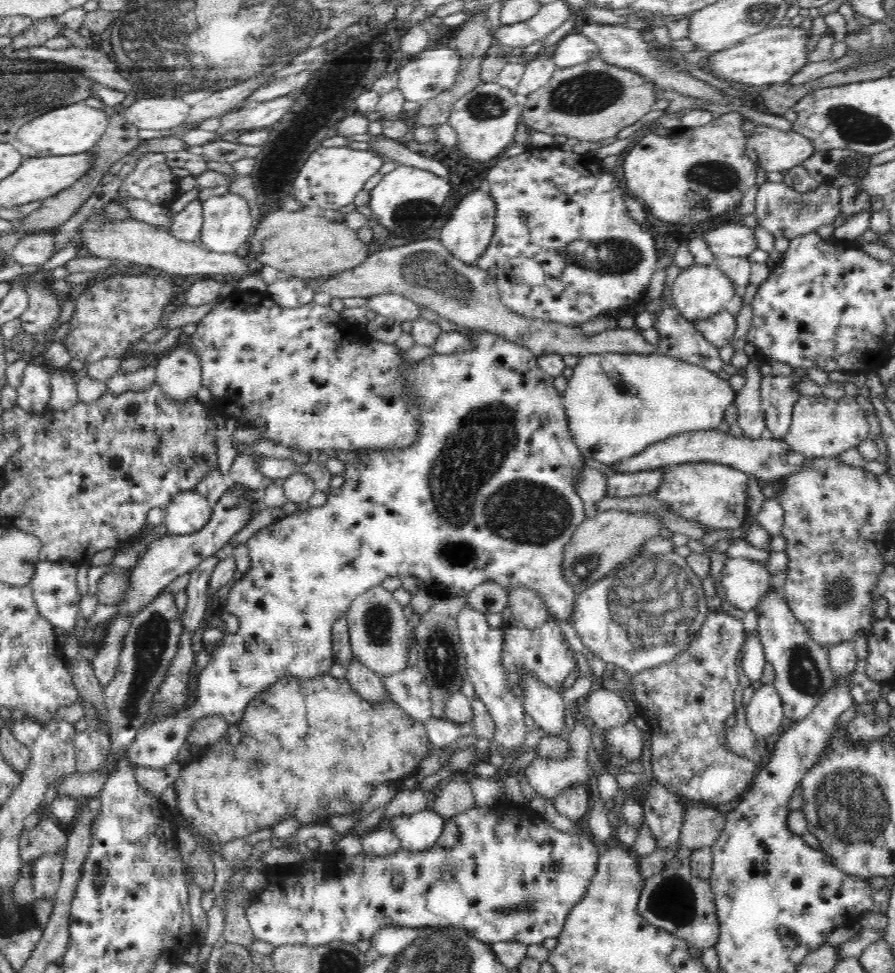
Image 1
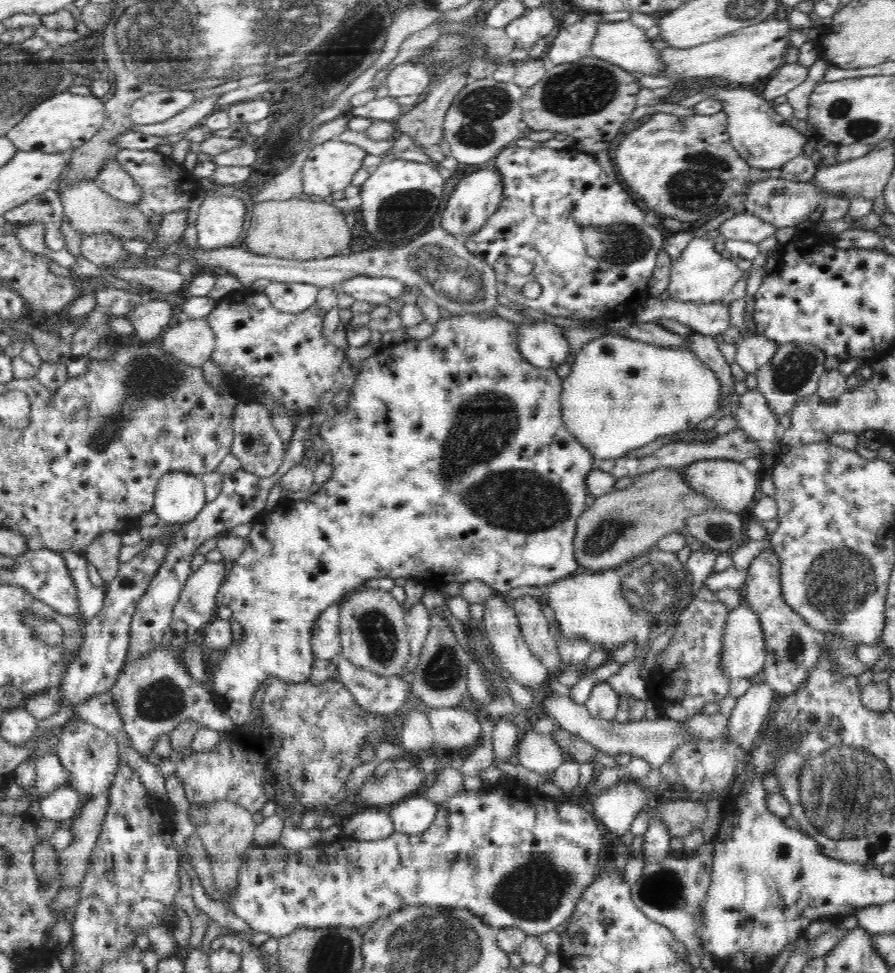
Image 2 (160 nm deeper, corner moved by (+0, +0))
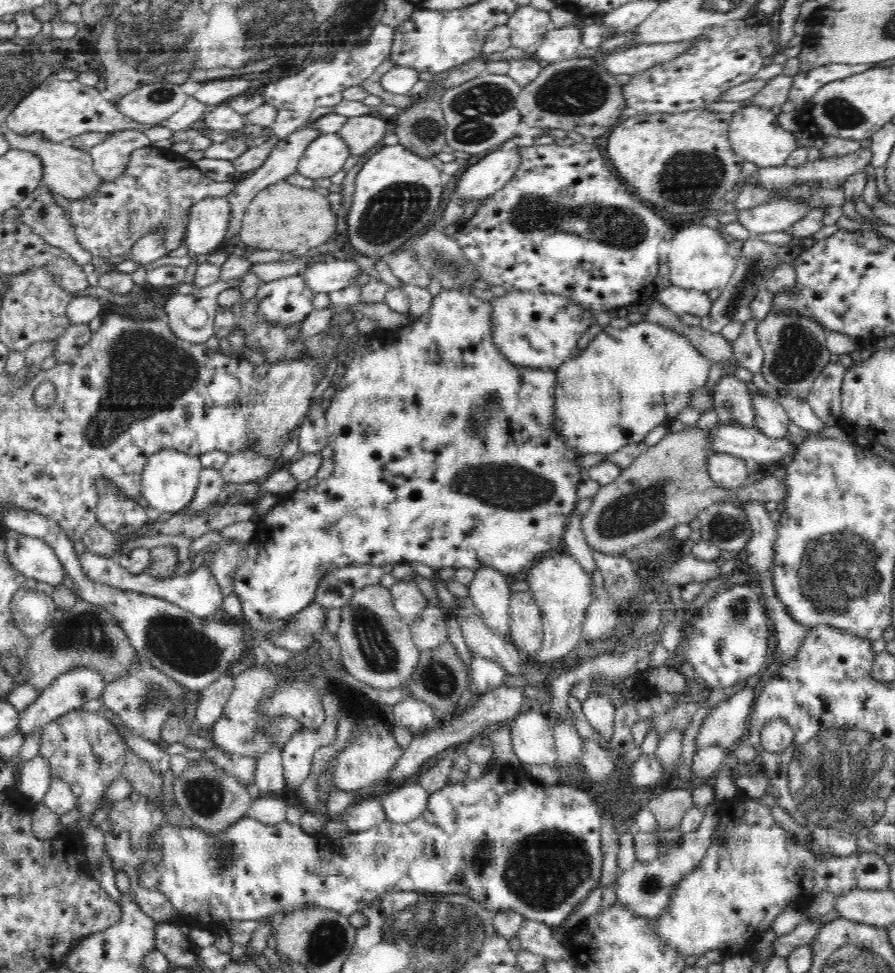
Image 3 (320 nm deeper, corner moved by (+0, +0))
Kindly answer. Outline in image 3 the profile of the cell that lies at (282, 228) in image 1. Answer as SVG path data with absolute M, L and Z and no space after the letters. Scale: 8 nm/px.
M282 180L258 191L246 205L239 235L251 250L277 250L303 256L308 250L328 242L334 232L336 213L330 210L327 197L314 189L302 188Z

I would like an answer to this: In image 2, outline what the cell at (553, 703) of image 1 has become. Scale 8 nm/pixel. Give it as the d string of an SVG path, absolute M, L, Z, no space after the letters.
M494 591L483 603L483 628L488 636L488 640L490 640L490 644L494 648L494 653L498 655L502 666L504 666L517 684L530 690L532 696L539 700L540 697L548 693L549 687L547 680L550 679L551 674L548 668L546 668L546 665L540 662L540 659L536 658L530 651L528 645L526 645L524 638L521 636L519 620L513 606L506 599L506 595L498 591Z

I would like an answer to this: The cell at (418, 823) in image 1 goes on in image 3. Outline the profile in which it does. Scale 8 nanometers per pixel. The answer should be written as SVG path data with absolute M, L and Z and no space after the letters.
M417 783L392 789L378 797L388 820L405 823L418 818L426 808L429 792Z

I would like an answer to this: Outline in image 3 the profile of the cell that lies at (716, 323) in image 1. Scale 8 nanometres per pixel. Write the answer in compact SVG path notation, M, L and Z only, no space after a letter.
M674 285L659 288L657 291L661 304L670 311L674 311L678 317L688 313L702 318L712 308L713 302L710 300L708 292L684 289L684 287Z

